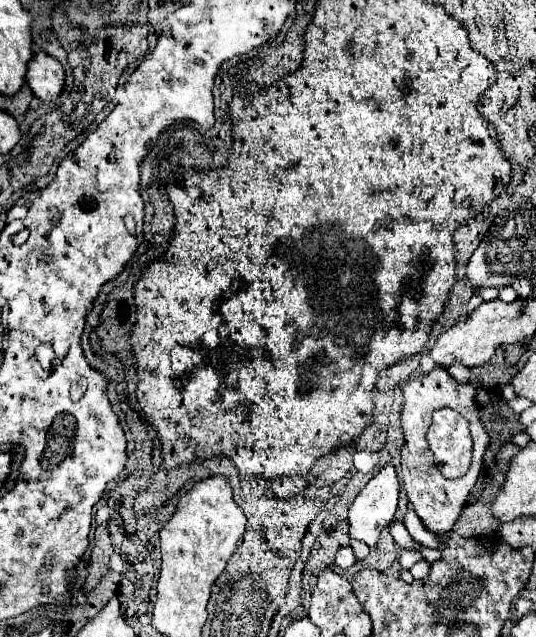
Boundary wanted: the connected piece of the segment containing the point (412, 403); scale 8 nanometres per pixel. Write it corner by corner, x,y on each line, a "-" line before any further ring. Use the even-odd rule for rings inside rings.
437,366
429,374
407,382
403,386
403,394
405,394
405,404
403,404
403,410
401,410
401,426
403,426
403,432
405,432
405,446
401,450
401,474
403,474
405,492
409,496
413,510
423,520
427,530
447,532
447,530
453,528
457,516
461,514
461,508
465,508
465,504
469,502
469,496
471,496
471,492
477,484
477,478
483,472
483,456
485,456
485,450
489,446
489,434
485,432
485,428
479,420
479,412
477,412
477,406
473,402
473,388
457,384
443,366
-
437,408
457,410
459,414
463,414
463,418
471,426
473,462
471,462
469,472
455,478
455,480
443,478
441,472
435,468
433,454
431,454
427,438
425,438
431,414

